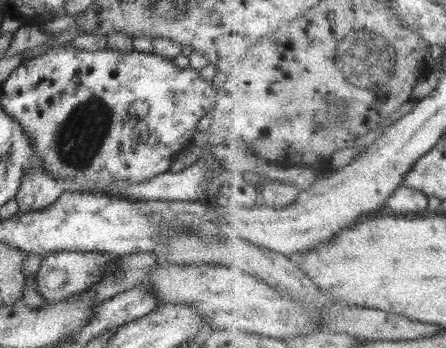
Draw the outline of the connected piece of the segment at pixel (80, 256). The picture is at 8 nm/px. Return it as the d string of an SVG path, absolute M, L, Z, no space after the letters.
M65 251L46 254L34 274L36 290L48 303L75 295L101 279L104 267L110 259L109 254L98 251Z

